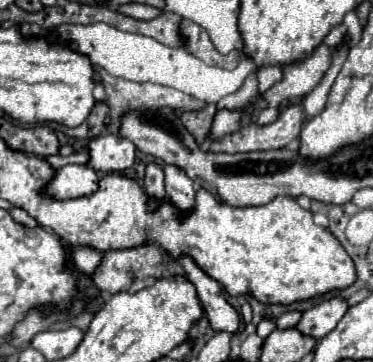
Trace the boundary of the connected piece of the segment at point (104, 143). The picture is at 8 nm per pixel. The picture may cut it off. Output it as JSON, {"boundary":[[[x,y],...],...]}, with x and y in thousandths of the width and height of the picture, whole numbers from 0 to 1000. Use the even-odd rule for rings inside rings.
{"boundary":[[[273,370],[241,392],[241,448],[268,475],[332,475],[365,442],[365,403],[322,376]]]}

